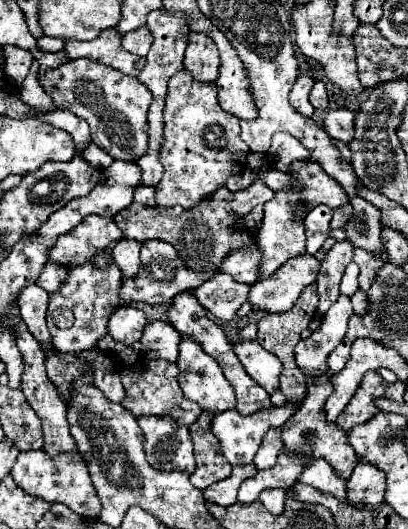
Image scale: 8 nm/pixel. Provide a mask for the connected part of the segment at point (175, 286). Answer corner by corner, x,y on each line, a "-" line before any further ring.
149,239
143,243
141,249
141,269
135,279
123,279
121,285
121,305
127,301
143,301
143,303
169,303
177,293
197,289
201,283
205,283
209,277
205,271
193,271
189,269
179,253
169,245
167,241

